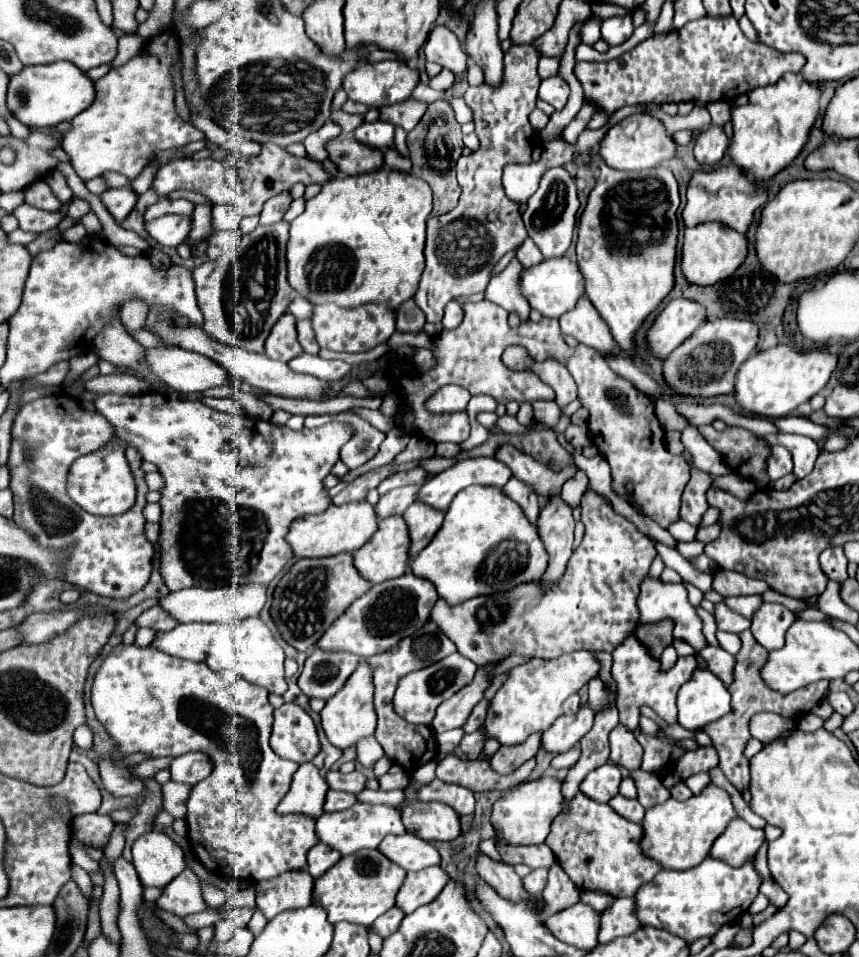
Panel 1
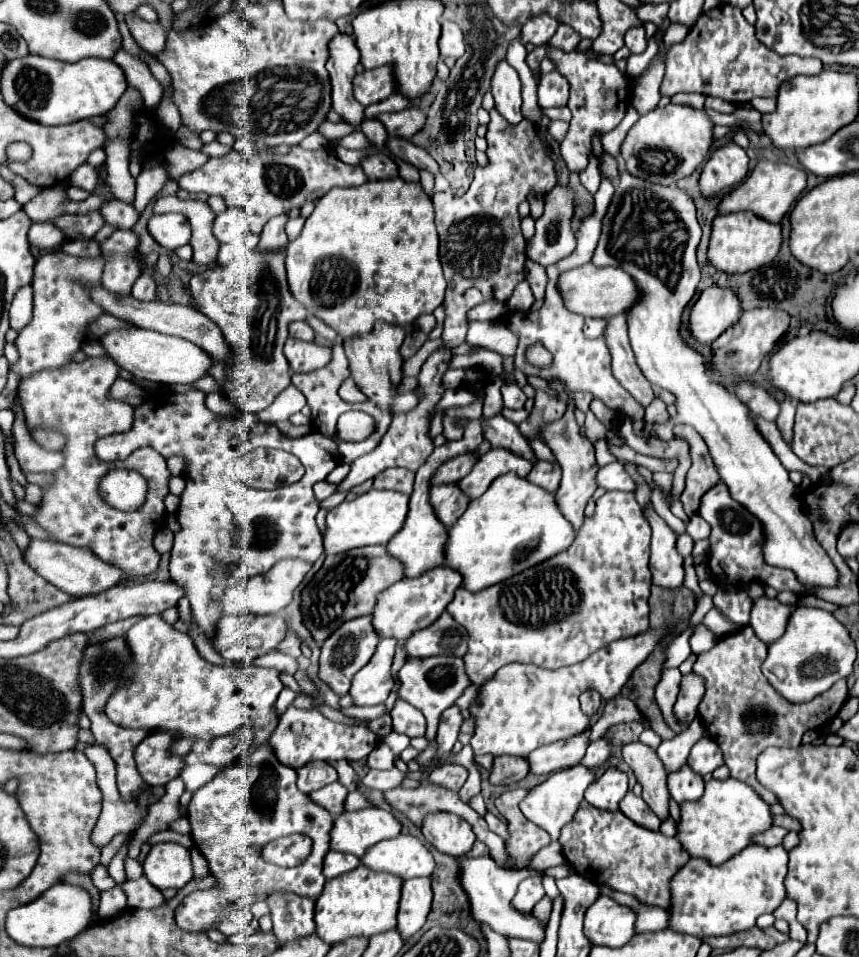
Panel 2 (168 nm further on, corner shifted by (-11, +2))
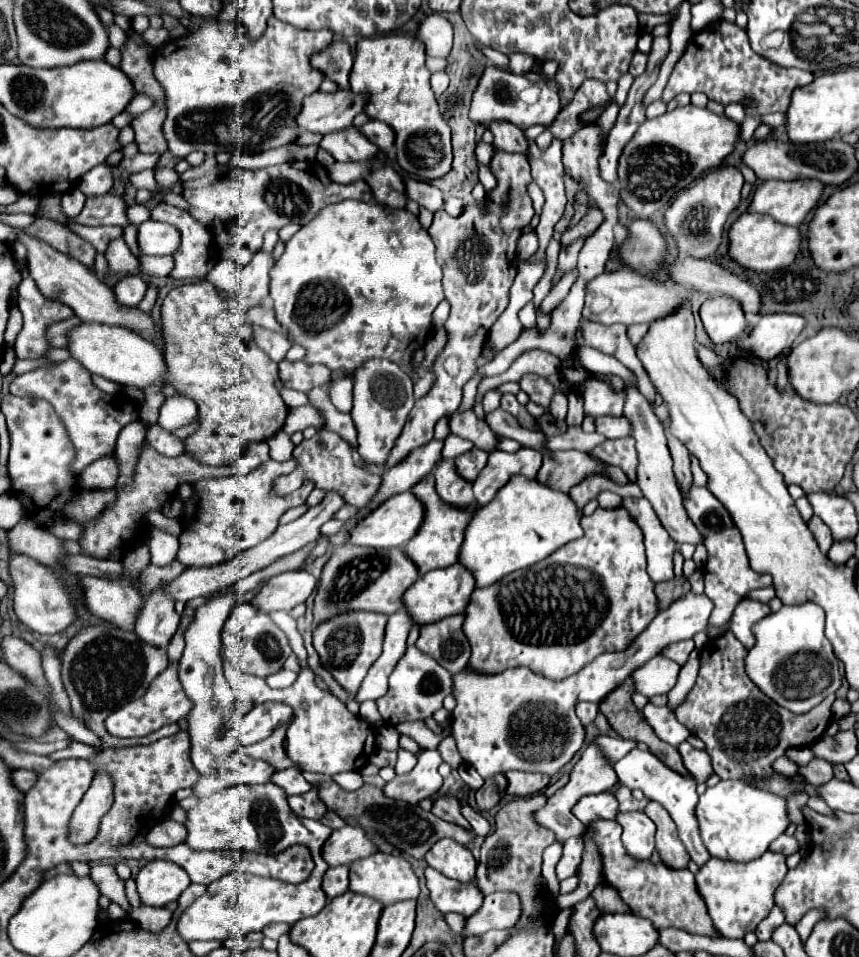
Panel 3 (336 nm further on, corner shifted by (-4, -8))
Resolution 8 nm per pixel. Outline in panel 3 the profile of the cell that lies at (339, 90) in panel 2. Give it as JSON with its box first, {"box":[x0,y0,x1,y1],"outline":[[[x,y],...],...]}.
{"box":[319,126,379,162],"outline":[[[355,126],[343,128],[341,132],[331,132],[319,142],[321,148],[325,148],[337,162],[355,162],[355,160],[367,160],[373,154],[379,152],[375,144],[367,140],[367,136],[361,136]]]}

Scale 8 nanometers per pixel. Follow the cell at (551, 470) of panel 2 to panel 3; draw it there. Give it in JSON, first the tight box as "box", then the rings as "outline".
{"box":[537,450,603,492],"outline":[[[579,450],[553,452],[553,458],[543,456],[537,480],[541,480],[541,484],[549,484],[549,488],[557,488],[559,492],[569,492],[571,486],[575,486],[591,472],[603,472],[603,470],[599,464],[589,460],[585,452]]]}

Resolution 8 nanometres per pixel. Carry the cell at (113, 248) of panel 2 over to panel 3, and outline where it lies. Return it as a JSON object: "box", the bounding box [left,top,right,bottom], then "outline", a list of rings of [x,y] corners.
{"box":[105,238,139,276],"outline":[[[115,238],[107,252],[105,252],[107,264],[109,264],[109,276],[131,276],[139,270],[137,256],[129,250],[123,238]]]}

